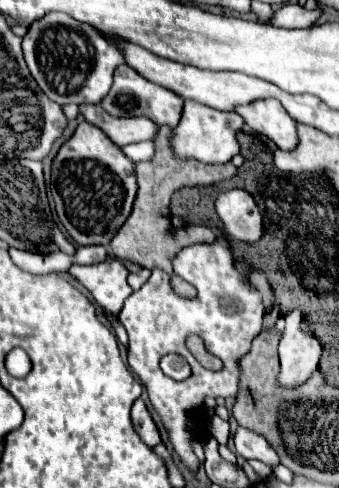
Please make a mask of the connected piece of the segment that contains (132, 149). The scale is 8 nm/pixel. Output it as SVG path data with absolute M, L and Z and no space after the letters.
M138 142L138 144L128 144L122 146L122 152L126 154L126 158L130 158L132 162L140 162L140 160L148 160L154 154L154 142Z

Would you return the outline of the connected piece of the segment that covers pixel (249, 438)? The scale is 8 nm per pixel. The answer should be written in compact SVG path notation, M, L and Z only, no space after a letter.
M238 428L234 434L234 444L236 444L236 452L242 458L256 458L270 468L280 464L276 450L256 432L248 432L244 428Z

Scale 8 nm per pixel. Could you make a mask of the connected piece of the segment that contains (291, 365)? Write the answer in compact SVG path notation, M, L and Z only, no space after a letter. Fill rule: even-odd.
M290 312L284 316L286 330L280 338L280 374L276 378L282 390L302 386L312 372L318 368L322 344L318 338L306 334L298 324L298 312Z

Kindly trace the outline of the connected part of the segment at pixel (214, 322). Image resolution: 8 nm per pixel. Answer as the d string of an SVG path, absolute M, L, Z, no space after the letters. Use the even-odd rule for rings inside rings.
M216 240L214 244L194 244L188 246L184 250L180 250L172 261L174 274L180 276L182 280L190 282L196 290L198 296L196 298L182 298L174 292L172 284L170 284L170 274L166 274L160 268L152 270L150 280L136 292L132 292L126 300L124 300L124 308L120 312L120 322L128 332L128 364L132 368L132 372L140 378L140 382L146 386L150 402L154 406L154 410L158 412L158 416L162 418L162 424L168 432L168 438L172 442L174 452L180 456L182 464L190 470L196 472L198 470L198 458L192 450L192 442L194 440L202 440L204 436L204 400L208 396L212 398L236 398L238 396L238 384L240 384L240 358L246 356L250 352L250 344L252 340L260 334L262 330L262 316L264 316L264 306L262 306L262 298L260 294L248 284L248 278L244 274L240 274L234 268L234 258L230 252L230 246L224 240ZM190 334L196 334L204 340L204 346L210 354L218 356L224 362L224 370L222 372L210 372L206 368L202 368L198 362L194 362L190 350L186 348L186 338ZM166 354L180 354L182 358L188 360L188 364L192 366L192 376L176 382L172 378L168 378L162 370L160 370L160 358Z

